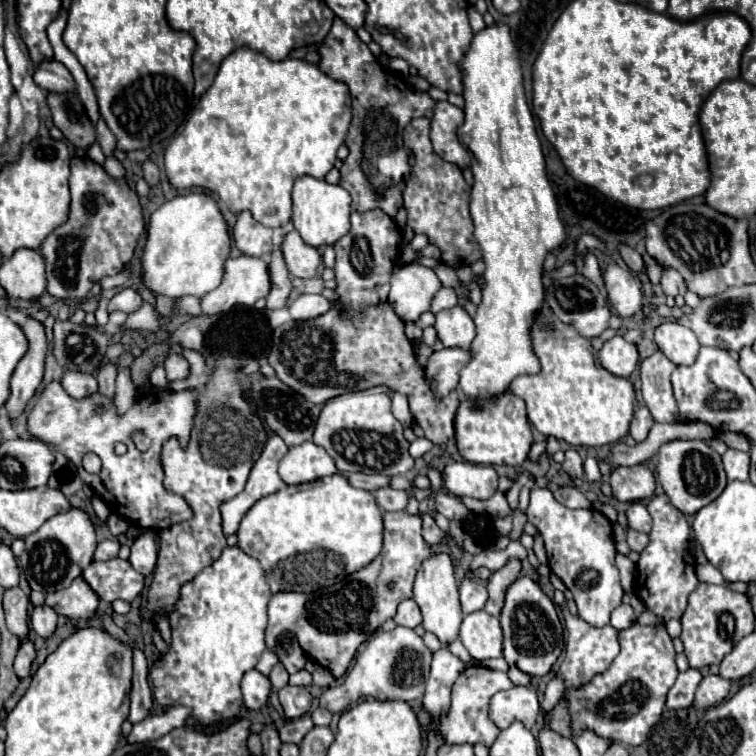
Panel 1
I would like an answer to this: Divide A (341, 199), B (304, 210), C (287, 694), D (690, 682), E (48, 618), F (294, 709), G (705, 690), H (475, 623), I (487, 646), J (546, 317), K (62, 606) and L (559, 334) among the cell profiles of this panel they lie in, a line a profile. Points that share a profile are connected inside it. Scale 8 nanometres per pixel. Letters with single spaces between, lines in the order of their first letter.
A B
C F
D
E
G
H I
J L
K

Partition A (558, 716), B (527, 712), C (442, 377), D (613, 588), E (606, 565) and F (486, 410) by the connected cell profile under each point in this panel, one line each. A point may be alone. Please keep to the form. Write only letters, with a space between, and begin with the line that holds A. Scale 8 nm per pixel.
A
B
C
D E
F

